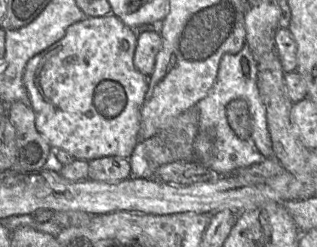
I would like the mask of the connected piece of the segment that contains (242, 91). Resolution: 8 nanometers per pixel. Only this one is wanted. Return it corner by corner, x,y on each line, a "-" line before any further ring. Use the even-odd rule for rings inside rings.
244,45
236,54
225,54
222,57
217,78
213,86
208,91
207,95
196,104
196,108
199,114
199,132
206,133
213,140
212,158
209,162
202,165
207,166
220,174
229,174
236,169
258,164
264,161
265,158
273,157
273,147
267,126
266,110
257,86
257,63
248,45
-
239,98
244,99
249,107
251,118
251,136
249,140
240,139
230,128
226,117
226,106
228,103

